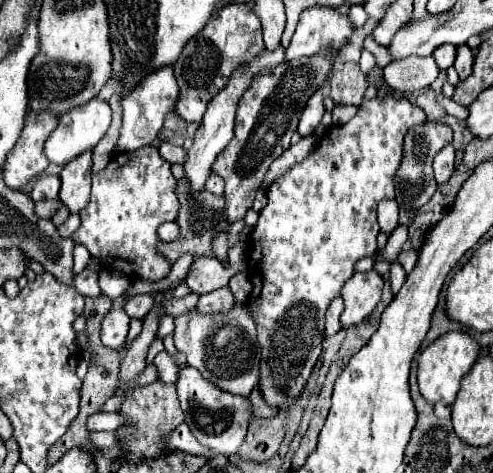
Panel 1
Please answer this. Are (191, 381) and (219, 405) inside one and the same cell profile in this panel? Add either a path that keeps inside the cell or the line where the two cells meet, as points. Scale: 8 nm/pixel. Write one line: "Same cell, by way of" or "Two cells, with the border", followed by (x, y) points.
Same cell, by way of (206, 394)

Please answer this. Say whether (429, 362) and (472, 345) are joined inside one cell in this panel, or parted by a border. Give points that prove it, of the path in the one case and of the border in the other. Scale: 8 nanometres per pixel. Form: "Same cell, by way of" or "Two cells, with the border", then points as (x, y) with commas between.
Same cell, by way of (443, 355), (451, 345)

